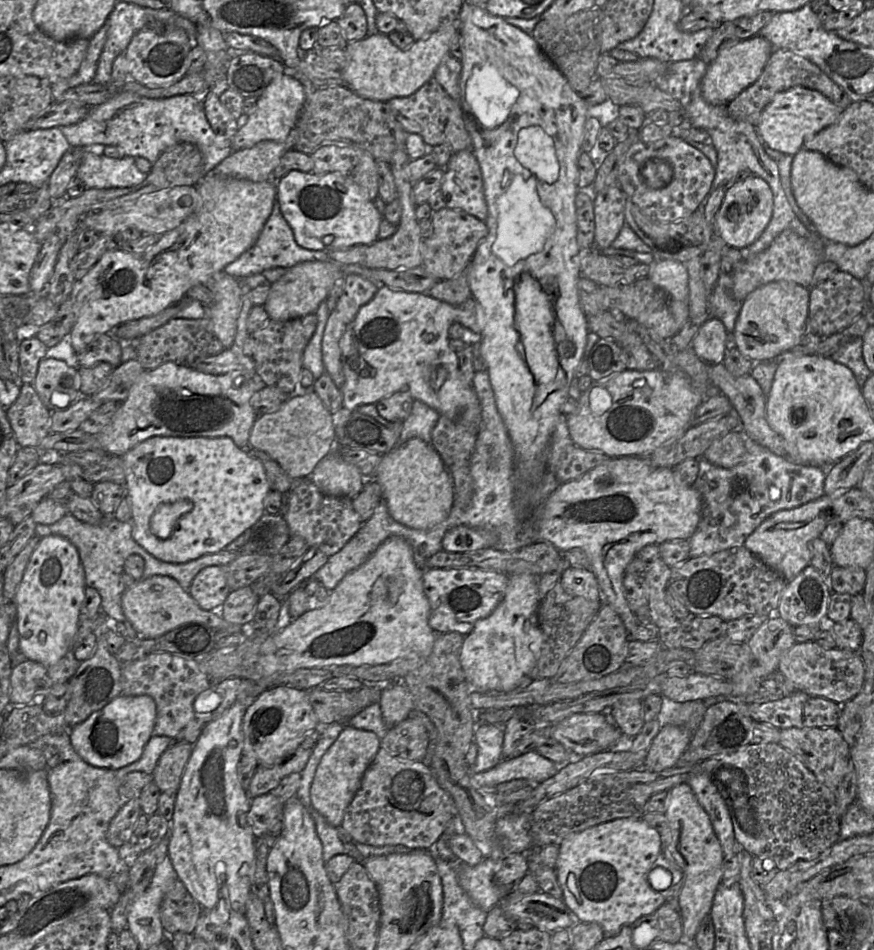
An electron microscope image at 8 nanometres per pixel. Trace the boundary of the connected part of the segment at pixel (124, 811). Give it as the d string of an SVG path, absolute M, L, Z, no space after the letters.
M135 797L124 804L109 824L106 838L108 842L119 849L129 843L134 836L134 827L142 814L140 800Z

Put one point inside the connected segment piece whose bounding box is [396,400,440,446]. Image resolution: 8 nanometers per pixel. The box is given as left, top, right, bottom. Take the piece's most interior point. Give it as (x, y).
(419, 424)

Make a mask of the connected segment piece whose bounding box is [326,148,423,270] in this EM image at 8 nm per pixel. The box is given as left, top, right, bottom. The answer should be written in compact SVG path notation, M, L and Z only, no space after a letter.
M405 148L398 149L392 156L389 166L394 177L398 198L402 205L401 220L396 232L389 238L377 239L370 245L356 245L345 249L326 251L332 261L342 265L359 265L369 269L397 270L422 265L422 242L419 220L416 218L416 206L412 197L412 183L406 174L406 164L410 161Z

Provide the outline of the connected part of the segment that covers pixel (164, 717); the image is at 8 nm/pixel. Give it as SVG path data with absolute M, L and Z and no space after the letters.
M169 652L148 653L122 664L122 694L129 696L148 695L156 703L156 721L153 735L176 738L195 718L195 703L212 684L195 659L183 658Z

